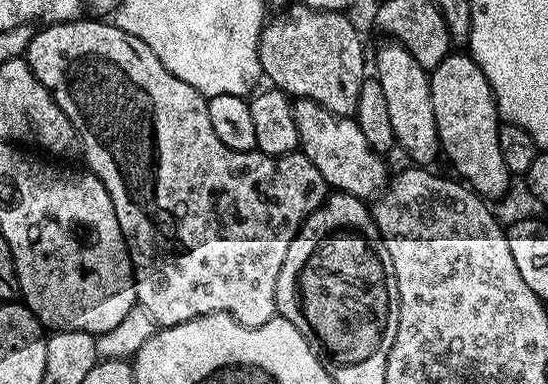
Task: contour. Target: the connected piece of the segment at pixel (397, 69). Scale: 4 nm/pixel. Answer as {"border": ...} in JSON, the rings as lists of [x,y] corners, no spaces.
{"border":[[[397,42],[387,43],[387,48],[382,48],[378,52],[378,57],[373,57],[372,68],[376,71],[376,78],[384,90],[384,98],[388,101],[388,115],[392,122],[392,134],[395,145],[399,149],[406,151],[407,161],[418,166],[430,166],[437,156],[440,156],[440,145],[438,143],[438,127],[436,126],[436,114],[432,114],[432,90],[430,89],[430,72],[412,58],[412,54],[407,48],[403,48]]]}

